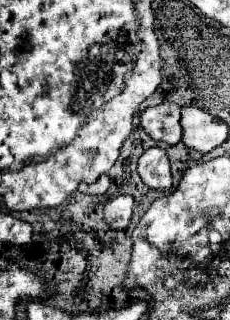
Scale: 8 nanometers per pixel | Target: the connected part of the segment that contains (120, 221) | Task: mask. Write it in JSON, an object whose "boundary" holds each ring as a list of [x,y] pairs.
{"boundary":[[[117,196],[105,204],[105,222],[113,230],[125,230],[131,220],[133,198],[131,196]]]}

